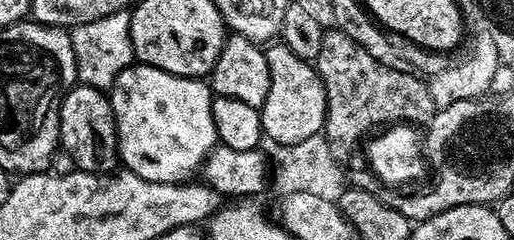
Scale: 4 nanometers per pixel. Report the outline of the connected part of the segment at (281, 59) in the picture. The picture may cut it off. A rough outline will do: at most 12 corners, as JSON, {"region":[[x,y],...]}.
{"region":[[284,42],[265,48],[261,131],[301,143],[325,126],[316,67]]}

